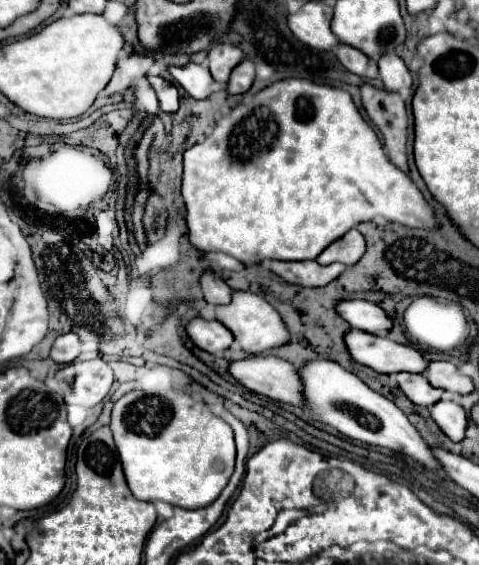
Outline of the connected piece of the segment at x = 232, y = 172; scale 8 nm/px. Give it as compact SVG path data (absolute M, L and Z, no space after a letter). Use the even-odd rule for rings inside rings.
M284 79L270 87L266 87L262 93L254 97L254 105L262 107L260 111L250 111L246 107L238 107L232 115L224 117L216 123L212 135L206 137L204 143L196 143L188 151L184 151L184 173L182 173L182 199L186 205L186 225L188 225L188 237L194 249L200 253L220 251L226 255L232 255L240 263L260 263L264 259L278 259L278 261L306 261L316 259L330 243L346 235L352 227L364 221L372 221L374 217L384 217L392 223L400 223L404 227L412 229L436 229L440 223L434 215L434 209L424 199L424 195L418 191L418 187L412 183L408 175L404 175L394 163L388 161L388 157L382 151L382 145L372 131L372 127L362 119L358 109L352 103L352 97L336 87L324 87L318 83L312 83L310 79Z

